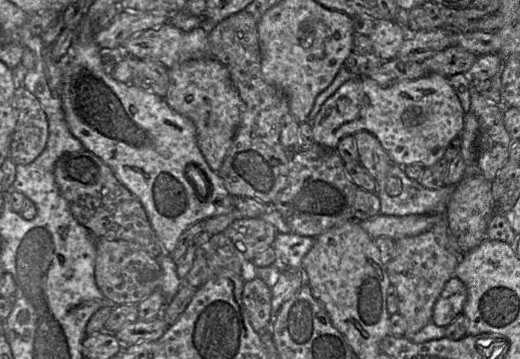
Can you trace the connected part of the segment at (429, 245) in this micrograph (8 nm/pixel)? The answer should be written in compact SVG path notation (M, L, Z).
M444 213L444 214L421 214L421 215L433 215L434 217L438 217L438 222L433 226L433 228L431 230L429 230L427 232L421 233L421 234L416 235L416 236L403 237L403 238L400 238L398 240L394 240L395 241L395 255L394 255L393 259L386 266L389 280L398 292L399 314L402 315L402 317L406 321L406 331L405 331L404 337L406 337L407 339L410 339L410 340L417 332L419 332L430 321L432 321L434 306L435 306L436 302L438 301L438 299L439 299L441 293L443 292L446 284L448 283L448 281L452 277L455 276L457 266L460 262L460 257L458 257L457 255L453 254L452 252L450 252L449 250L447 250L445 248L445 246L448 245L448 243L449 243L449 227L448 227L448 219L446 217L446 213Z

